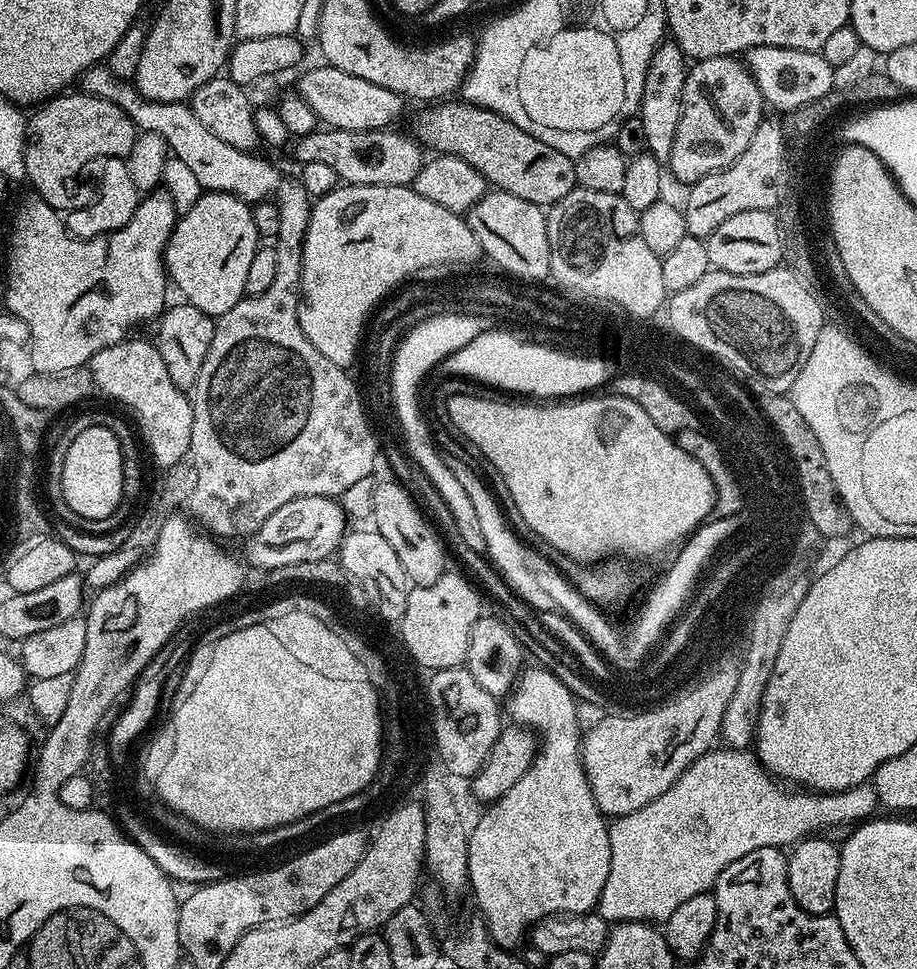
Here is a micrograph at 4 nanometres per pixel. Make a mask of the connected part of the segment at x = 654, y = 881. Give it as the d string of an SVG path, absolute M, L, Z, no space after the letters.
M716 746L703 752L686 771L654 802L646 802L634 814L617 816L608 829L610 838L610 874L602 886L598 913L609 922L639 920L641 922L667 922L670 914L694 898L694 894L712 892L716 880L730 862L738 862L750 850L763 848L787 849L813 834L825 830L852 826L877 815L876 787L870 782L850 786L841 792L809 794L804 790L789 790L781 786L760 765L755 751Z

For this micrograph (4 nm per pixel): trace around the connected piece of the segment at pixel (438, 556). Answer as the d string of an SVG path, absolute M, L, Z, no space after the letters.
M381 479L374 490L371 519L376 520L375 531L380 532L390 546L394 546L394 554L398 554L398 562L402 562L402 570L406 570L409 581L416 586L430 586L445 574L445 541L411 493L395 479L387 479Z

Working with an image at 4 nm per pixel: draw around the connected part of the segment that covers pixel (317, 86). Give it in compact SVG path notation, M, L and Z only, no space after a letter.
M327 62L321 68L312 68L300 80L298 95L304 99L306 106L314 110L317 121L328 128L337 128L347 132L375 132L388 130L404 112L405 97L386 90L386 86L374 86L366 78L354 78L346 70L338 70Z

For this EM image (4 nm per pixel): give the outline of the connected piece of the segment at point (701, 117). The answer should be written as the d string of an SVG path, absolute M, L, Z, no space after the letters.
M719 56L695 61L684 73L682 102L682 118L674 136L674 150L670 150L670 158L666 164L667 167L672 167L673 174L684 186L697 184L702 178L720 172L723 168L729 168L742 154L742 150L750 146L760 121L766 116L766 103L759 92L758 82L753 78L745 61L736 56Z

